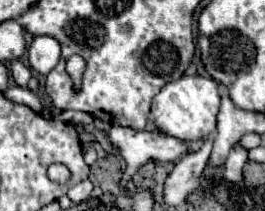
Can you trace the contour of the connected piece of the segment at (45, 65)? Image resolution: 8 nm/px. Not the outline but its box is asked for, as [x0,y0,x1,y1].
[28,36,60,76]

